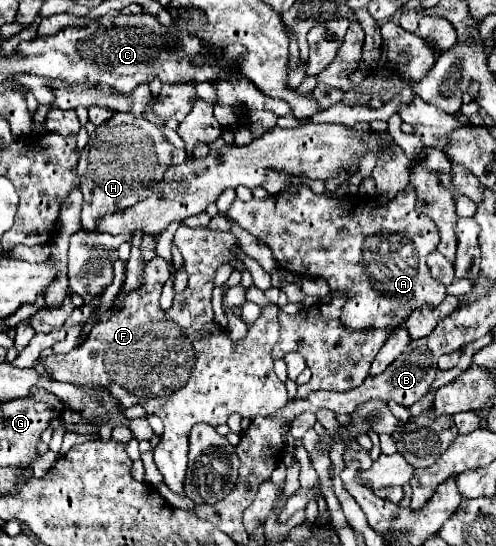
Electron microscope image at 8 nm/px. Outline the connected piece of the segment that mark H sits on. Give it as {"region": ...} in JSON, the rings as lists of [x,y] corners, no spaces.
{"region":[[[117,112],[111,120],[103,122],[97,126],[95,134],[89,138],[87,146],[81,150],[77,172],[79,172],[79,182],[81,182],[81,192],[83,192],[83,208],[81,208],[81,222],[87,230],[95,230],[95,220],[107,212],[119,212],[125,210],[139,200],[151,196],[151,190],[157,182],[163,180],[165,170],[171,166],[175,146],[165,138],[165,134],[159,130],[157,124],[137,118],[131,112]]]}

